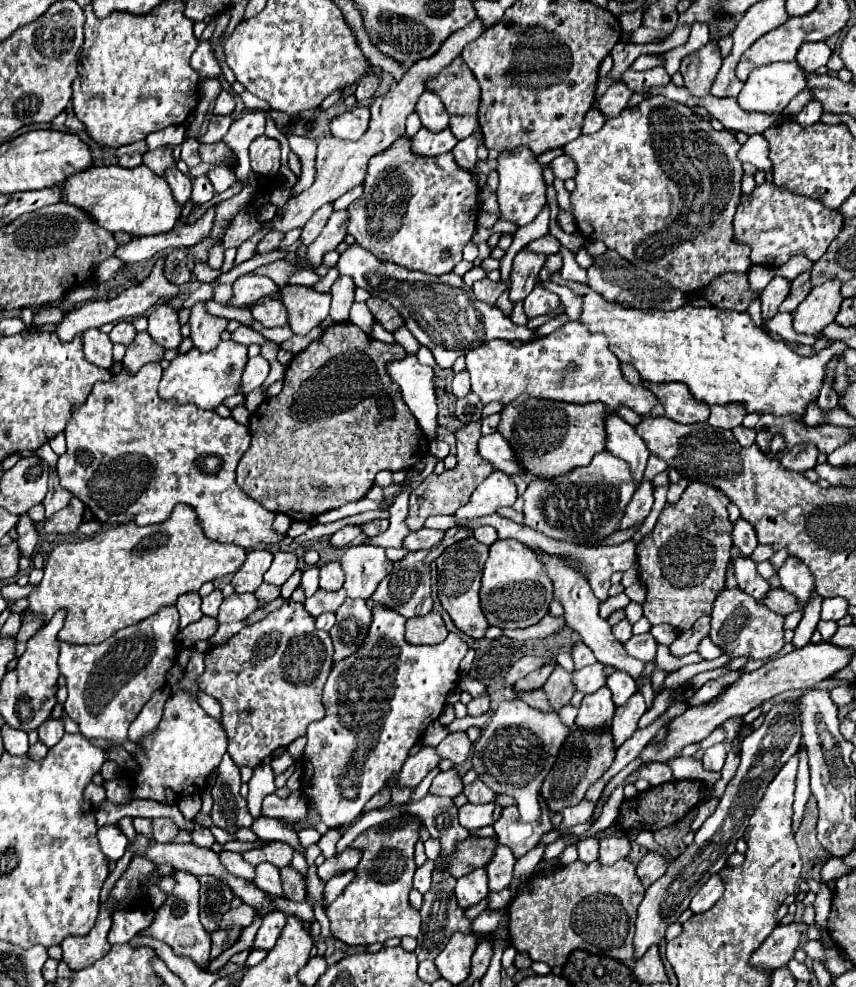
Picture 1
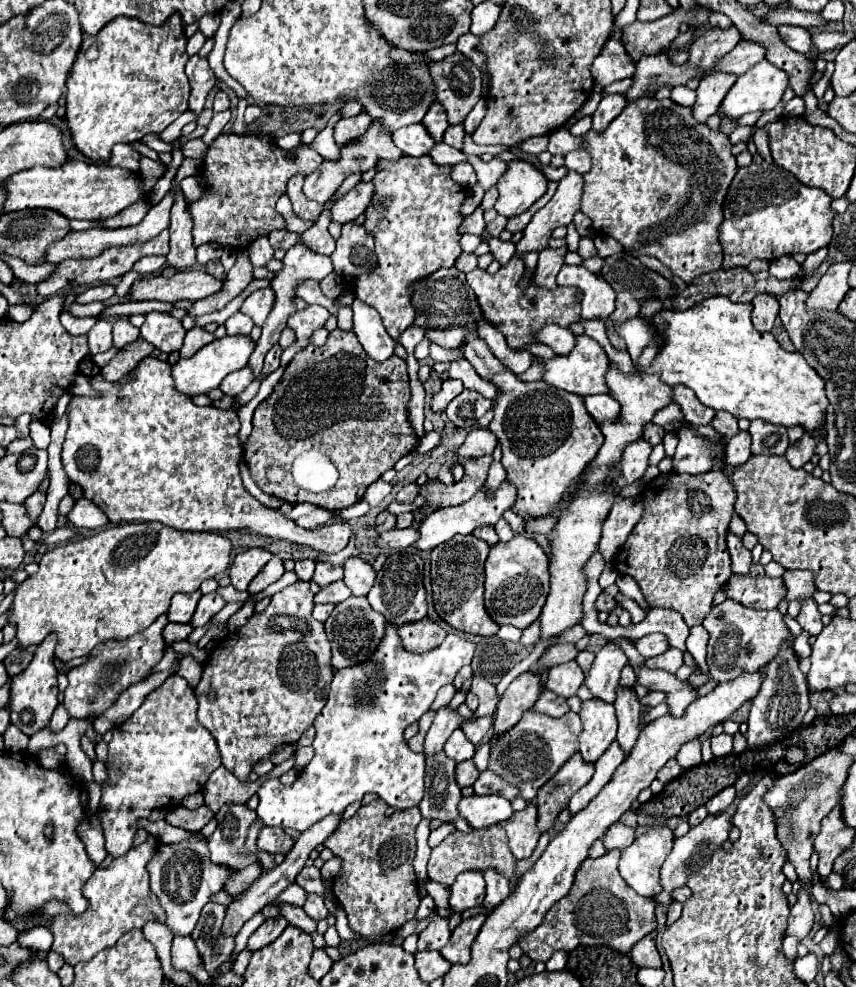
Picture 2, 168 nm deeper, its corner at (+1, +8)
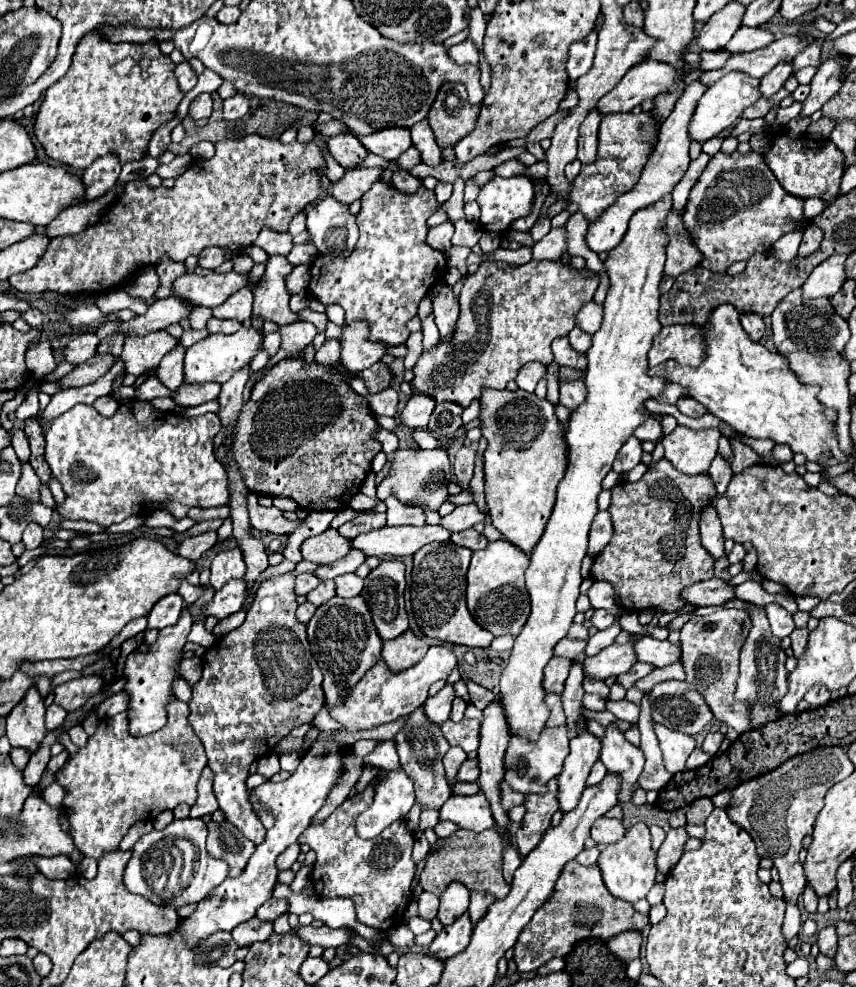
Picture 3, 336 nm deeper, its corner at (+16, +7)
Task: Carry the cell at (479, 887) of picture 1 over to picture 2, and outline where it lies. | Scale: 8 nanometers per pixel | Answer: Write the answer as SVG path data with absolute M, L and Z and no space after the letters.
M467 870L461 872L453 886L451 886L451 898L449 906L453 912L463 912L473 906L481 906L485 898L485 880L479 870Z

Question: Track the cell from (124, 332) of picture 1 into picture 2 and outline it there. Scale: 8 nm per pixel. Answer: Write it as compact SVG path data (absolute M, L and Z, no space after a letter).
M117 318L113 322L113 344L115 348L123 348L139 338L139 328L135 328L127 318Z

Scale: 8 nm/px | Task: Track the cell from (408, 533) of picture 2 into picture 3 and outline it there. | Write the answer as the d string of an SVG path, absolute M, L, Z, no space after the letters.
M352 549L346 557L334 561L334 563L330 563L330 565L324 565L324 567L320 565L320 567L314 571L314 575L320 577L322 581L328 581L328 579L334 579L334 577L338 577L338 575L356 571L362 563L364 563L364 553Z

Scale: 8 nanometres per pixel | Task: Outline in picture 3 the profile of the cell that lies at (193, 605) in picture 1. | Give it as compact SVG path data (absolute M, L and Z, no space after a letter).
M172 593L162 597L148 615L148 629L162 629L168 625L176 625L182 609L184 609L184 601L180 595Z

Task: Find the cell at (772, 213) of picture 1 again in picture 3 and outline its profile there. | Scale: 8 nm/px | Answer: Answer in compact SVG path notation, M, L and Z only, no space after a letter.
M716 153L692 187L682 219L692 243L702 253L700 265L724 273L736 261L746 261L754 253L768 253L788 231L804 229L808 221L802 215L802 205L804 199L780 187L760 153Z

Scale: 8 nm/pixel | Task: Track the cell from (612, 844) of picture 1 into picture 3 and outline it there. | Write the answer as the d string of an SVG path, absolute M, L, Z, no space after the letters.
M600 817L592 827L592 839L600 845L610 845L614 841L620 841L624 837L624 833L626 833L626 829L624 829L622 821L608 819L608 817Z

